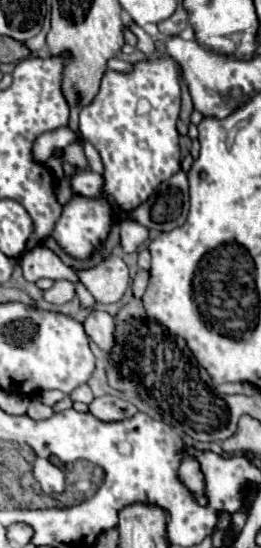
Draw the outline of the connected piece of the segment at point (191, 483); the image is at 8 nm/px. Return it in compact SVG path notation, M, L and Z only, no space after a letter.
M184 459L180 465L180 479L184 481L184 485L188 485L188 489L192 489L192 493L196 493L198 501L204 505L204 479L200 477L200 465L196 465L196 461L192 459Z

